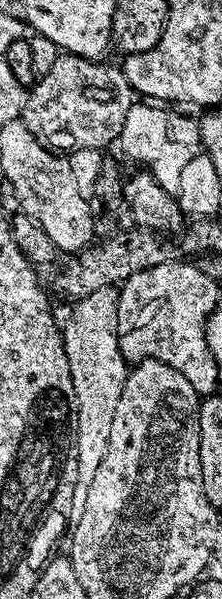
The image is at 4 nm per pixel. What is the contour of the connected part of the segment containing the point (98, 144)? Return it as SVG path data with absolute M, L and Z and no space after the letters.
M63 52L27 92L20 119L47 149L66 155L76 149L105 150L106 145L113 141L115 144L121 138L124 119L128 119L128 111L136 104L136 92L129 85L121 64L105 65L104 62Z

